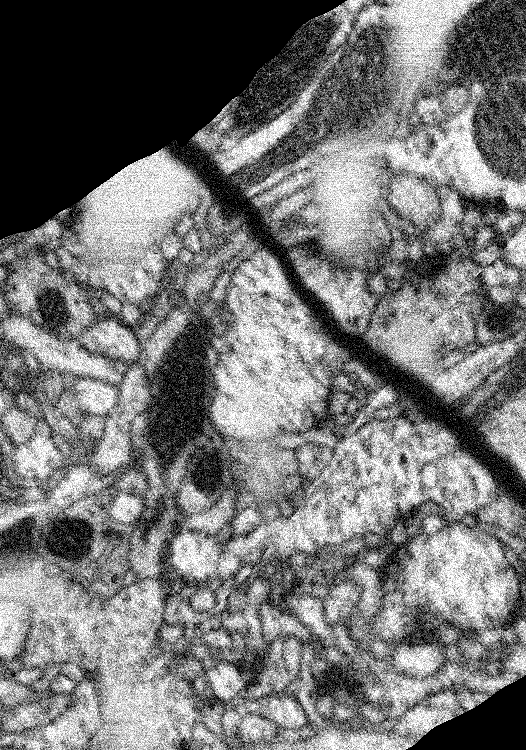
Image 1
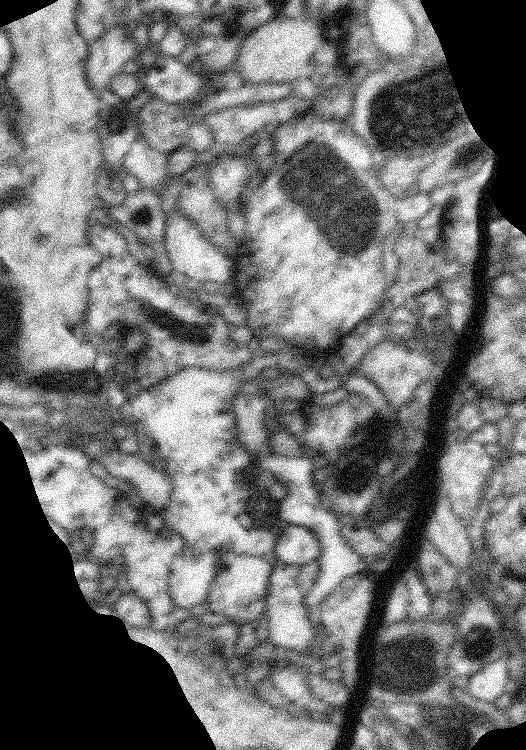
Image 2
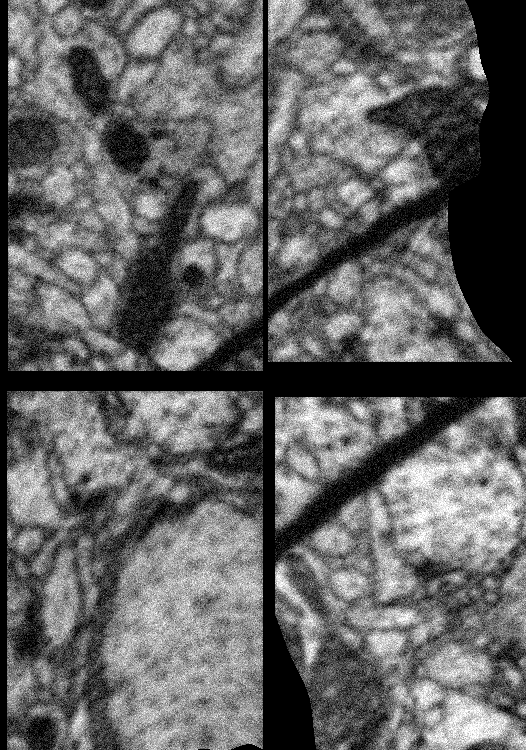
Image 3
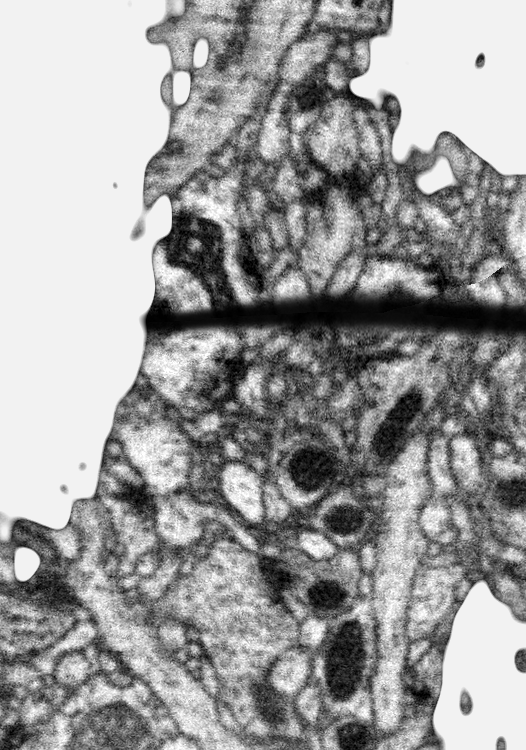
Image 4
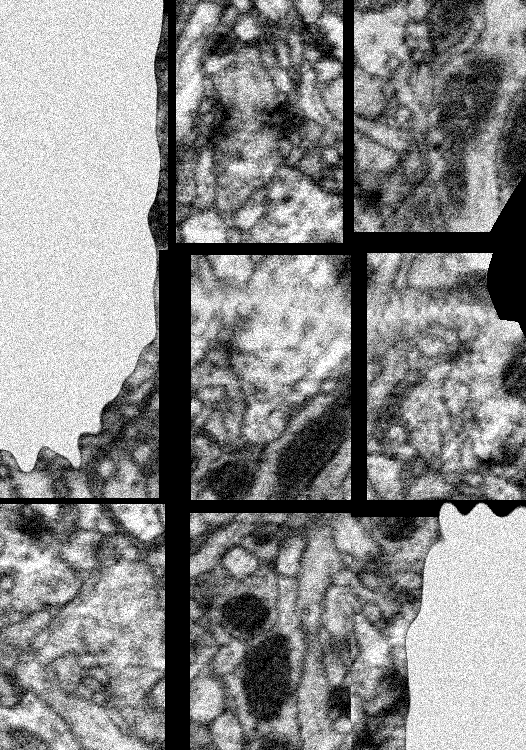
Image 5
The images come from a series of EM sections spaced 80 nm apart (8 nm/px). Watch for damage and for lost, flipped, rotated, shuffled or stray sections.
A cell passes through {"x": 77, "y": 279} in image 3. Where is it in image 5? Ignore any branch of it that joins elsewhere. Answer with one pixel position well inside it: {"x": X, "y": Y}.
{"x": 350, "y": 535}

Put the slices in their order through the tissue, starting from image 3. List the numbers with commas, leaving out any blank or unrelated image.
3, 1, 5, 4, 2

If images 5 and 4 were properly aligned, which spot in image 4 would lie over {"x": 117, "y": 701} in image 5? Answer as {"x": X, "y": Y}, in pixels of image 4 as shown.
{"x": 220, "y": 683}

